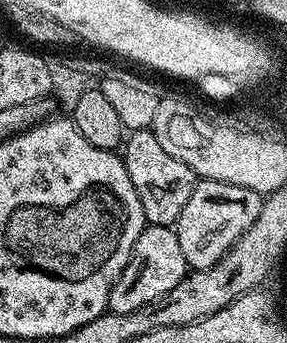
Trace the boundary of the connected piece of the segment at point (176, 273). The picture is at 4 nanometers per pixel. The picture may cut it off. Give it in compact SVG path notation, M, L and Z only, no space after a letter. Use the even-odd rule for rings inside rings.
M147 225L142 230L140 239L136 239L136 247L132 247L132 255L110 292L111 313L127 313L136 311L145 305L153 306L180 283L188 272L184 259L184 251L180 251L180 239L177 232L168 225Z

